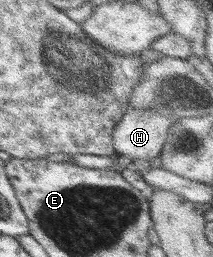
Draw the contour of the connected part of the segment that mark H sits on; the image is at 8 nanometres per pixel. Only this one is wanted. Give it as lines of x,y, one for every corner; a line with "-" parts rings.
127,106
121,114
121,118
115,125
113,133
111,133
111,142
115,157
123,155
131,160
139,159
141,161
151,162
157,158
165,139
167,139
167,131
169,127
175,123
175,118
165,118
161,114
161,109
144,109
139,111

